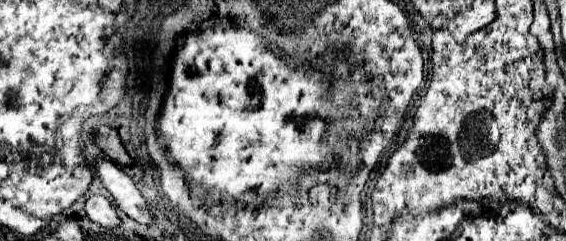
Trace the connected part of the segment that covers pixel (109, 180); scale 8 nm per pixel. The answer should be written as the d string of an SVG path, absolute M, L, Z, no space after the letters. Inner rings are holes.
M99 160L97 162L97 176L103 180L105 188L115 196L119 208L131 216L133 220L141 224L153 224L153 216L149 212L149 206L133 180L111 160Z

